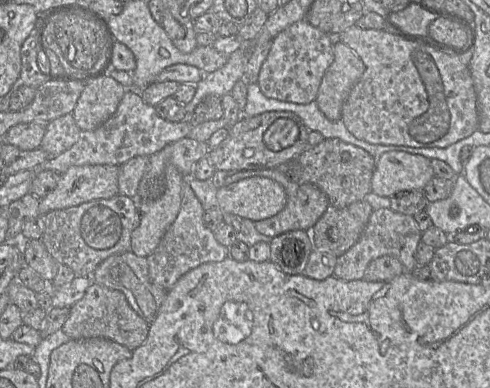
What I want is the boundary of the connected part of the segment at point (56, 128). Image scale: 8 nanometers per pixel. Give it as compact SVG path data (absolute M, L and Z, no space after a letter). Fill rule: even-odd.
M66 114L47 124L40 147L51 157L58 156L78 141L80 132L73 114Z

